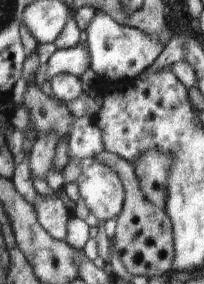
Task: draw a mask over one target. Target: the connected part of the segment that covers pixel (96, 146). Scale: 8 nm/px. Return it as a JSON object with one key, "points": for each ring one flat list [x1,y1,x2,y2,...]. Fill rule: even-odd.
{"points":[[78,117,71,126,68,140,70,159,92,160,95,154,104,150,101,130,94,124,94,118]]}

